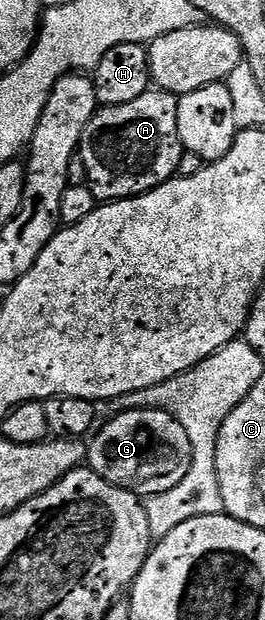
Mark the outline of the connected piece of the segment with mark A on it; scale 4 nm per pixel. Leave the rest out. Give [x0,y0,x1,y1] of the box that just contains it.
[79,88,183,203]

